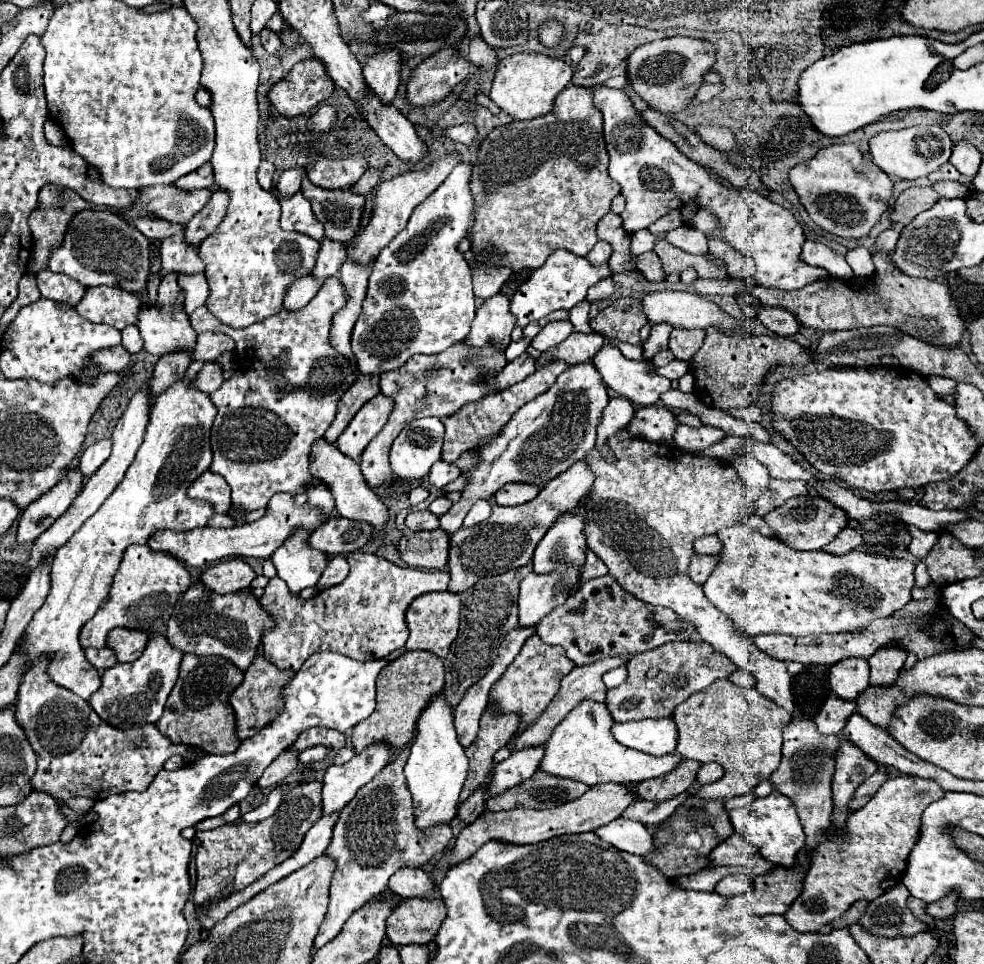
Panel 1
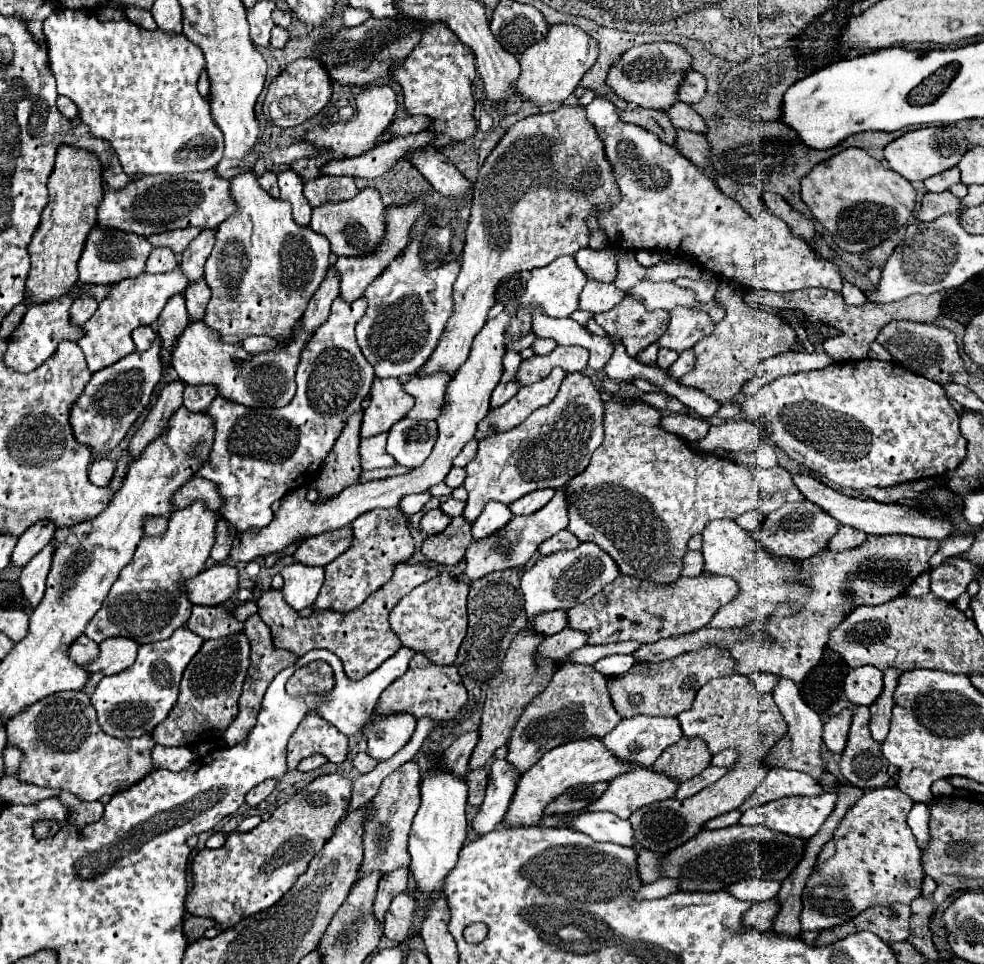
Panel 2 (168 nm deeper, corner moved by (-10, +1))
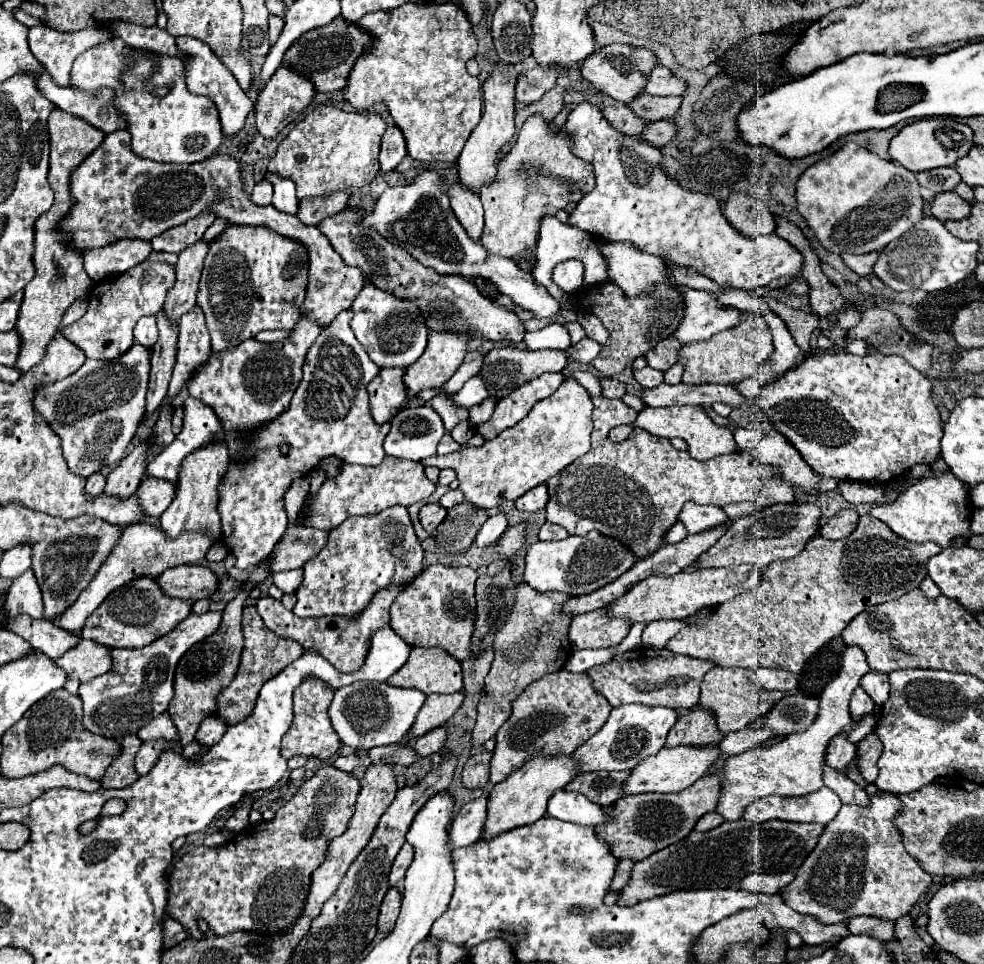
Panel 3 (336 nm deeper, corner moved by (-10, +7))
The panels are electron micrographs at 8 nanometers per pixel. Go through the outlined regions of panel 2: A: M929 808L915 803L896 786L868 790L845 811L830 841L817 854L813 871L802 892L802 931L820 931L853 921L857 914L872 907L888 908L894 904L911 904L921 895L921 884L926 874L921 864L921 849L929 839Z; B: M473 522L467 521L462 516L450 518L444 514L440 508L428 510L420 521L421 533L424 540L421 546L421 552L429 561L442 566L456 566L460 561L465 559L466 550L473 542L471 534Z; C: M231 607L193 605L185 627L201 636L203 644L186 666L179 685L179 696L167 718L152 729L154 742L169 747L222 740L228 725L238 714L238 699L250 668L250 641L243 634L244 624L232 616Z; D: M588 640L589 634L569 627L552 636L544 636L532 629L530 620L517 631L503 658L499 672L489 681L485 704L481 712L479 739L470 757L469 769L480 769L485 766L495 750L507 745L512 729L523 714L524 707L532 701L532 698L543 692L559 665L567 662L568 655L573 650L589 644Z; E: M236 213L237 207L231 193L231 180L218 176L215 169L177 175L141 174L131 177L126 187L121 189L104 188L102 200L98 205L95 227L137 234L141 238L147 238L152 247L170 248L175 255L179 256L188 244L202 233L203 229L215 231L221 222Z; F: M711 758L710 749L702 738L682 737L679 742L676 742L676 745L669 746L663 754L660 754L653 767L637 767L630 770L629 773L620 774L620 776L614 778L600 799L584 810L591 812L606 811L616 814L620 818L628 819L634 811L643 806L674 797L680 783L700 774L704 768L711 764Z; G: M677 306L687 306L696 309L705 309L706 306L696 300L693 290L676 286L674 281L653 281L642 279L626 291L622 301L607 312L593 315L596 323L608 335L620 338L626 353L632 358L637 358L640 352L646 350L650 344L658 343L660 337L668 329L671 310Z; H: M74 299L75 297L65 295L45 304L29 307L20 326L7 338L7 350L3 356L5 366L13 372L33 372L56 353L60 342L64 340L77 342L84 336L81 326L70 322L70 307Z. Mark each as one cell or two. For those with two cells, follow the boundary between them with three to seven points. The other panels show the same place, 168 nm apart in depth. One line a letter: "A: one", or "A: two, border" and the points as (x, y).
A: two, border (915, 803), (909, 809), (906, 823), (920, 849)
B: two, border (451, 519), (444, 529), (432, 535), (424, 536)
C: two, border (242, 632), (229, 633), (222, 637), (209, 638), (203, 641)
D: two, border (545, 636), (538, 644), (536, 649), (537, 656), (539, 658), (552, 659), (559, 664)
E: two, border (202, 229), (197, 226), (176, 228), (153, 234), (147, 239)
F: two, border (653, 767), (673, 777), (679, 783)
G: two, border (625, 295), (636, 298), (651, 311), (665, 309), (668, 312)
H: one

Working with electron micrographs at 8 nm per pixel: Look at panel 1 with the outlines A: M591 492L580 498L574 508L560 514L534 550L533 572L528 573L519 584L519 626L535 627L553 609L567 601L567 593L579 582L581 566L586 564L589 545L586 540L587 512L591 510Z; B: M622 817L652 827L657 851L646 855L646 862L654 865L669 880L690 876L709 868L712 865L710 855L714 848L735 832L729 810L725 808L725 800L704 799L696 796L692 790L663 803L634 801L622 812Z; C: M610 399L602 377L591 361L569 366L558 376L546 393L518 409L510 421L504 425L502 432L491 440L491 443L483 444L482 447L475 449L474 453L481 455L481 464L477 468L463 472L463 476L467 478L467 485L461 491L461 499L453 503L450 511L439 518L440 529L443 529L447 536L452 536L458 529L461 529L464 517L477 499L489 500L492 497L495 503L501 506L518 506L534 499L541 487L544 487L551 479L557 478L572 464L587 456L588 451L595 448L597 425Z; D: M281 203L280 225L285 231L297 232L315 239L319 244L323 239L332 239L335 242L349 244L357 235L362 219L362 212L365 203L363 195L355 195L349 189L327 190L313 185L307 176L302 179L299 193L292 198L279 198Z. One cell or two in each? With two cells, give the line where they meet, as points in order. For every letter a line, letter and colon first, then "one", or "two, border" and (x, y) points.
A: two, border (580, 566), (572, 565), (564, 571), (548, 574), (533, 572)
B: two, border (692, 792), (671, 814), (652, 827)
C: two, border (540, 487), (530, 482), (507, 482), (492, 497)
D: two, border (299, 191), (309, 202), (314, 216), (322, 224), (324, 238)

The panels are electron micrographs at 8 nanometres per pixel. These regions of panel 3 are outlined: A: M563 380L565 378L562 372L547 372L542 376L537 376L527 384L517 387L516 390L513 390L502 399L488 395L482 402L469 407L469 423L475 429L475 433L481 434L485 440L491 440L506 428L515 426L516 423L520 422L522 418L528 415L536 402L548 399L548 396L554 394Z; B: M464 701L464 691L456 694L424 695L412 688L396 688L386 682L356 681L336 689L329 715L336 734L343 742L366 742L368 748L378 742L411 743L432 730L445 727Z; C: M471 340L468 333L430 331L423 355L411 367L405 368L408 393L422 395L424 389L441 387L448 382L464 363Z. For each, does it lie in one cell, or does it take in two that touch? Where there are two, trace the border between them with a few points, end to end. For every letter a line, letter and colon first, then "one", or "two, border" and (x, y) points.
A: two, border (499, 399), (491, 416), (473, 427)
B: two, border (427, 697), (421, 704), (413, 723), (407, 731), (406, 740)
C: one

